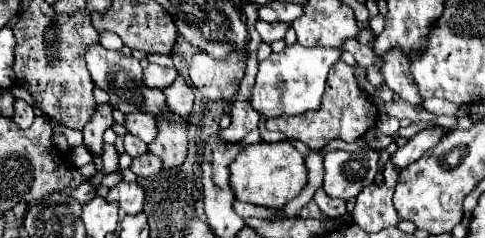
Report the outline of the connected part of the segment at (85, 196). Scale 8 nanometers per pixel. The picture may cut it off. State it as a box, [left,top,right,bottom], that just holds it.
[71,180,97,204]

